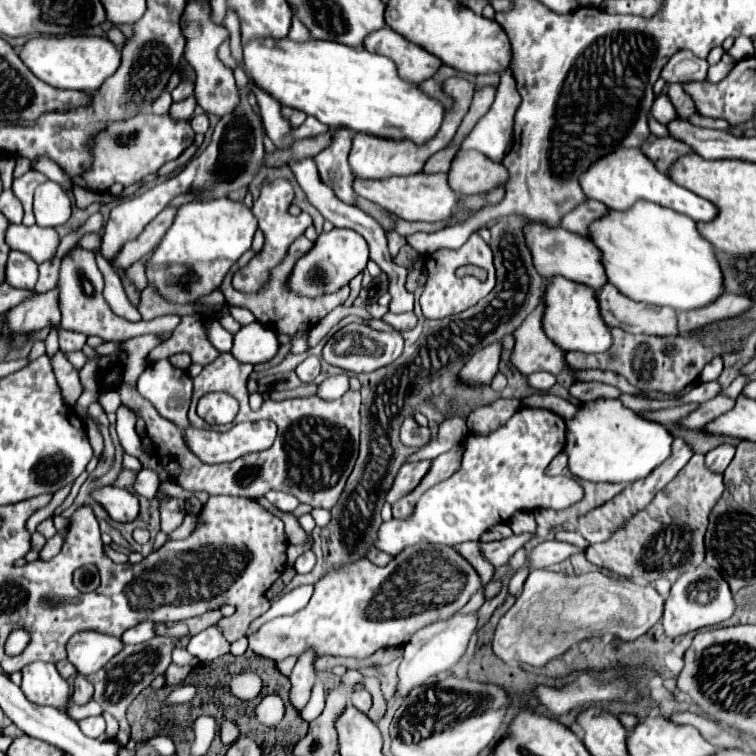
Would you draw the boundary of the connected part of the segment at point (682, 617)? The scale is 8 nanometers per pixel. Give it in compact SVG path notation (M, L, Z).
M697 566L689 572L685 572L683 576L679 576L679 580L671 586L671 594L665 602L663 628L665 628L667 636L677 638L677 636L683 636L683 634L699 630L699 628L721 624L721 622L729 620L733 616L733 612L735 612L735 600L733 600L733 594L731 594L727 582L721 578L721 574L715 572L713 568Z

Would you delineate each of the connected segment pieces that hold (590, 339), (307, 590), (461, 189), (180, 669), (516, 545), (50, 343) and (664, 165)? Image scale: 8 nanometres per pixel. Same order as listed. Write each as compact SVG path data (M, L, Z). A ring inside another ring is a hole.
M551 276L549 288L543 288L543 304L545 304L545 320L543 320L545 334L565 352L579 350L585 354L597 354L609 350L611 346L609 328L601 320L593 288L585 288L585 284L577 284L561 276Z
M299 586L299 588L291 590L289 594L285 594L285 596L279 598L277 602L273 602L271 608L269 608L269 612L265 612L259 620L253 622L249 634L253 634L261 624L265 624L267 620L271 620L271 618L275 618L275 616L283 616L283 614L293 614L293 612L297 612L299 608L303 608L303 606L311 600L311 596L313 596L313 586Z
M461 150L453 158L447 176L449 186L457 194L481 194L507 182L505 166L477 150Z
M197 658L189 666L177 666L175 662L171 662L169 668L165 670L165 686L177 686L177 684L185 682L185 678L189 676L189 672L193 670L195 664L197 664Z
M519 534L519 536L509 536L505 540L497 540L497 542L487 542L487 544L481 544L481 550L485 554L485 558L495 566L495 568L501 568L509 562L509 558L519 550L523 548L533 536L537 534Z
M57 324L55 326L52 326L46 341L46 354L51 357L59 350L59 342L58 342L58 330L60 328L60 325Z
M655 134L649 136L649 140L645 142L645 148L641 148L641 150L645 152L645 156L649 156L653 160L653 164L657 164L659 172L667 172L677 158L693 152L687 144L683 144L671 136L659 138Z

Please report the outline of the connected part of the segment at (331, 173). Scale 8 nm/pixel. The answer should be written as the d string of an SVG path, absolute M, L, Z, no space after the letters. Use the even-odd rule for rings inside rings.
M339 130L339 132L335 132L331 146L315 156L315 164L321 174L321 182L327 184L329 188L333 188L335 196L339 196L339 200L343 200L347 204L355 202L355 192L351 188L353 174L349 172L349 164L347 164L351 138L353 138L353 132Z

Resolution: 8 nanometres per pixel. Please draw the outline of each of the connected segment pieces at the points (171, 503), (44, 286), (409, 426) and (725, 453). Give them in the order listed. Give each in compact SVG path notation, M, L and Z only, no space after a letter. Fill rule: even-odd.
M169 498L161 502L161 532L175 530L185 518L185 502L179 498Z
M53 258L39 264L39 280L35 286L35 292L47 292L57 286L57 272L61 266L61 258Z
M407 418L401 426L401 442L405 446L425 446L431 440L431 432L425 426L419 426L413 418Z
M719 446L715 450L711 450L707 456L705 456L705 464L711 472L719 472L723 474L725 468L729 466L729 462L733 460L733 454L735 454L735 448L733 446Z

